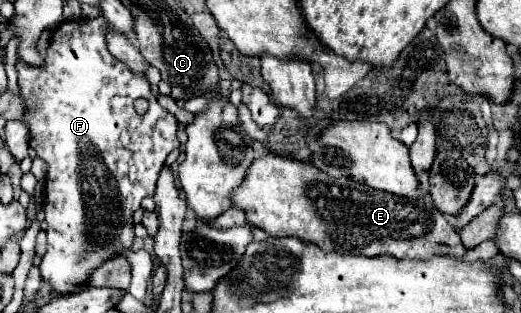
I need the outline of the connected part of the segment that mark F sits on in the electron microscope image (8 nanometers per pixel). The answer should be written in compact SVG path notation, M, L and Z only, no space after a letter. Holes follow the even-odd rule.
M103 16L63 22L47 48L45 66L27 68L23 62L17 62L19 88L27 100L25 118L31 132L29 144L37 156L49 164L43 200L49 246L39 270L41 278L51 284L51 292L57 296L81 292L81 288L87 286L91 272L133 246L133 212L141 206L143 198L155 194L157 176L167 154L173 148L179 148L175 116L159 106L149 90L147 78L133 74L123 62L109 54L105 28L107 20ZM139 96L149 100L149 110L143 116L137 116L133 108L133 102Z

